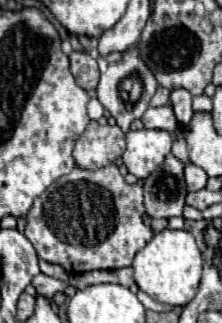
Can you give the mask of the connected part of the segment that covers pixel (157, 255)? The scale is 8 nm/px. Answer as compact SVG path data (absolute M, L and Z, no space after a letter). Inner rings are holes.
M165 229L161 233L155 233L153 239L137 251L133 257L133 271L135 271L135 283L141 291L145 291L149 297L153 297L159 303L165 305L187 305L199 287L203 269L203 257L195 243L195 237L185 229Z

